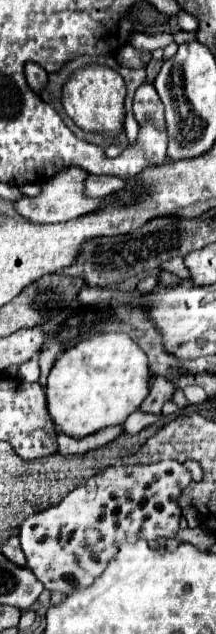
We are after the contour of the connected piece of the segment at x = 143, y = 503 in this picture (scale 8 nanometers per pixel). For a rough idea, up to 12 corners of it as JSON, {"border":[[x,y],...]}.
{"border":[[186,465],[108,467],[20,529],[48,591],[172,539]]}

